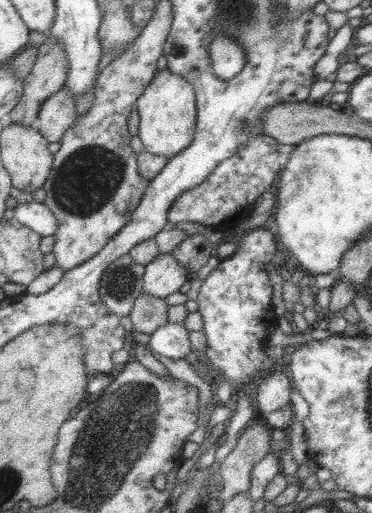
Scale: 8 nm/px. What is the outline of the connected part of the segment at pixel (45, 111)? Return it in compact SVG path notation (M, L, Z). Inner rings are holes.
M63 85L41 103L36 120L31 126L37 129L48 143L59 142L75 119L74 100L69 89Z

